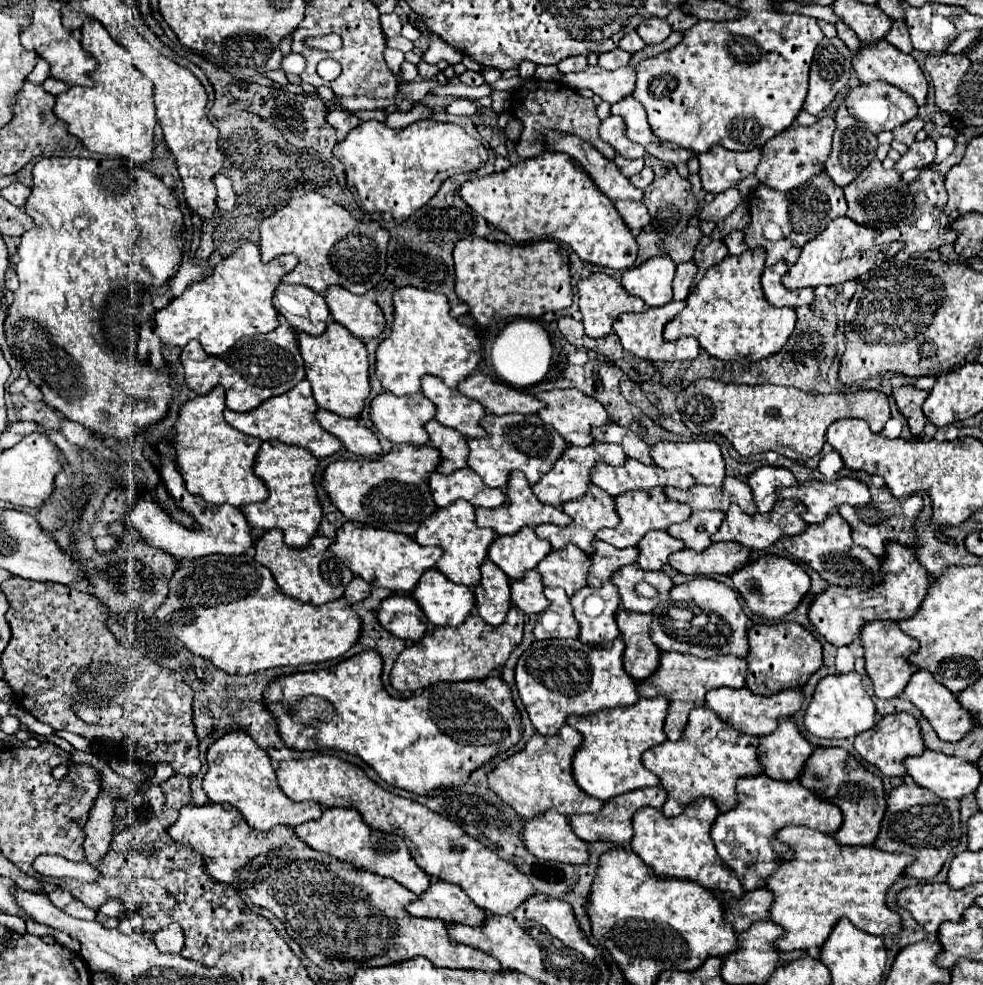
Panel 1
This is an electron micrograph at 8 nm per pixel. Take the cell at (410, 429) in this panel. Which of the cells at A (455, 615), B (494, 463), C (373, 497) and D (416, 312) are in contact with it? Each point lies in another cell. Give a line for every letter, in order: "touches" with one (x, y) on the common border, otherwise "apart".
A: apart
B: apart
C: touches (411, 442)
D: touches (398, 394)

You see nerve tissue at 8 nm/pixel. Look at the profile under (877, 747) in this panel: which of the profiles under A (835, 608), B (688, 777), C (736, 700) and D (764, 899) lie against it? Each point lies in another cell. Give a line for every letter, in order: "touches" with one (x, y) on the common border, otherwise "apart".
A: apart
B: apart
C: apart
D: apart

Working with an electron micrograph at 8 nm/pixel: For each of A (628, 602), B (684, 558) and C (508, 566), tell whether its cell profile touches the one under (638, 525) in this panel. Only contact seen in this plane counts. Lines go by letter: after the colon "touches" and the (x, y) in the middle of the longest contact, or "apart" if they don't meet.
A: apart
B: apart
C: apart

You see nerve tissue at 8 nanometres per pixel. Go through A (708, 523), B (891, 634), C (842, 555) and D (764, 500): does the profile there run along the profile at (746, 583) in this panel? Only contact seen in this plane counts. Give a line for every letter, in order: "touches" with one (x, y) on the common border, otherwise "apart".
A: apart
B: apart
C: touches (796, 561)
D: apart

